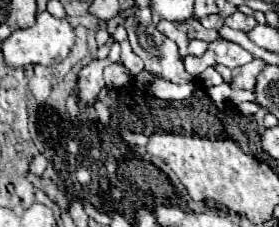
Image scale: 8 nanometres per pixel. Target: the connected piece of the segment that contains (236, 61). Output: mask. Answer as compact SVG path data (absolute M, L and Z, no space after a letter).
M215 40L215 42L211 42L207 52L205 52L205 56L201 56L201 62L207 56L213 56L217 64L223 64L227 68L237 68L237 66L243 66L243 64L253 60L253 56L247 50L243 50L239 44L229 42L229 40Z

